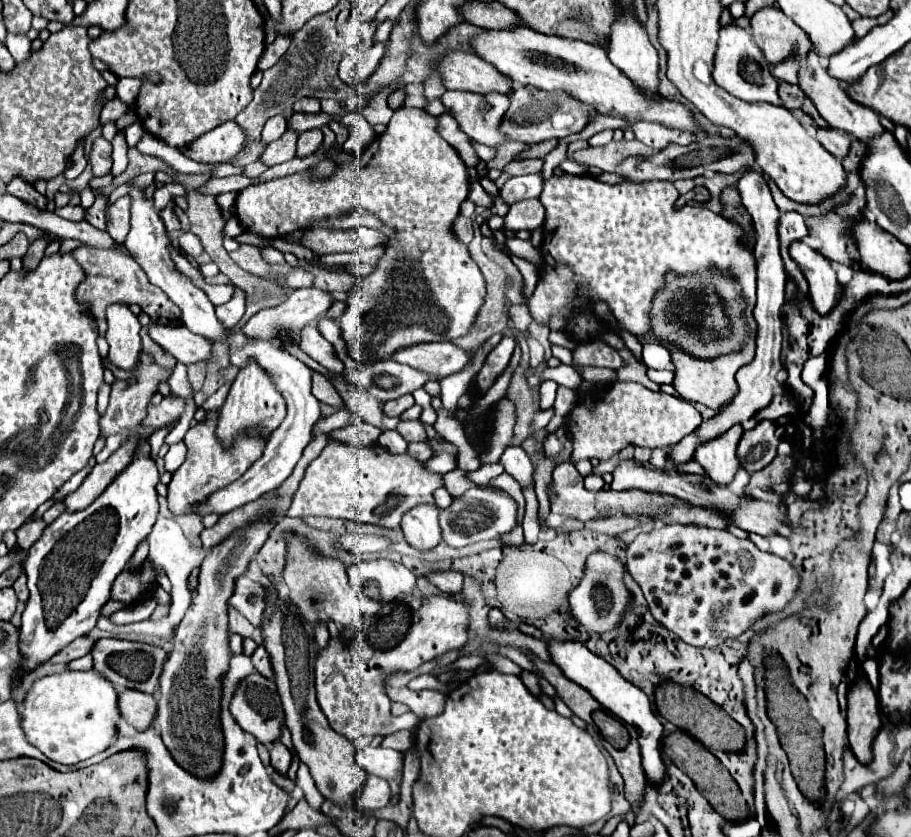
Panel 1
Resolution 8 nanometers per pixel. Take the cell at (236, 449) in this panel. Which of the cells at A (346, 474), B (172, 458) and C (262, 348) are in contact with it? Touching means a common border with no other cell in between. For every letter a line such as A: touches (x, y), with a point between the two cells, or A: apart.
A: apart
B: touches (184, 458)
C: touches (233, 481)

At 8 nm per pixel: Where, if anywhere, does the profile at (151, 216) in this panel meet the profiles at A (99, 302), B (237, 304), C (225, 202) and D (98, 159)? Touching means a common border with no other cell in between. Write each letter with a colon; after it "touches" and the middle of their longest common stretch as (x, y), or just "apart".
A: touches (158, 287)
B: touches (220, 321)
C: apart
D: apart

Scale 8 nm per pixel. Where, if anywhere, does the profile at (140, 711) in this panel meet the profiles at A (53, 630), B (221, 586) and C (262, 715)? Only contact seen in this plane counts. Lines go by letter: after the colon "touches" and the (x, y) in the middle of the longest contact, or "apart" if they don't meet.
A: apart
B: touches (156, 709)
C: apart

